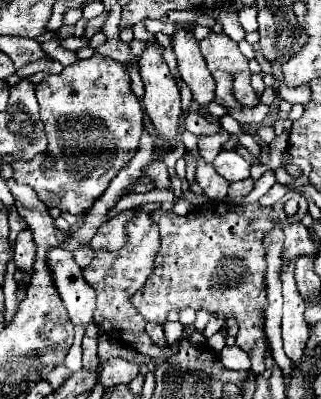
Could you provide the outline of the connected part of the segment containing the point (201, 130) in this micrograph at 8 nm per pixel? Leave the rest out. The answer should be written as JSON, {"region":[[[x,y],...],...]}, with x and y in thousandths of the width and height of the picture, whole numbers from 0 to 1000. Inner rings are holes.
{"region":[[[589,278],[576,308],[583,308],[576,323],[595,328],[601,338],[614,338],[614,343],[670,338],[670,333],[688,328],[688,308],[657,308],[657,303],[645,303],[632,288],[620,288],[614,278]]]}

